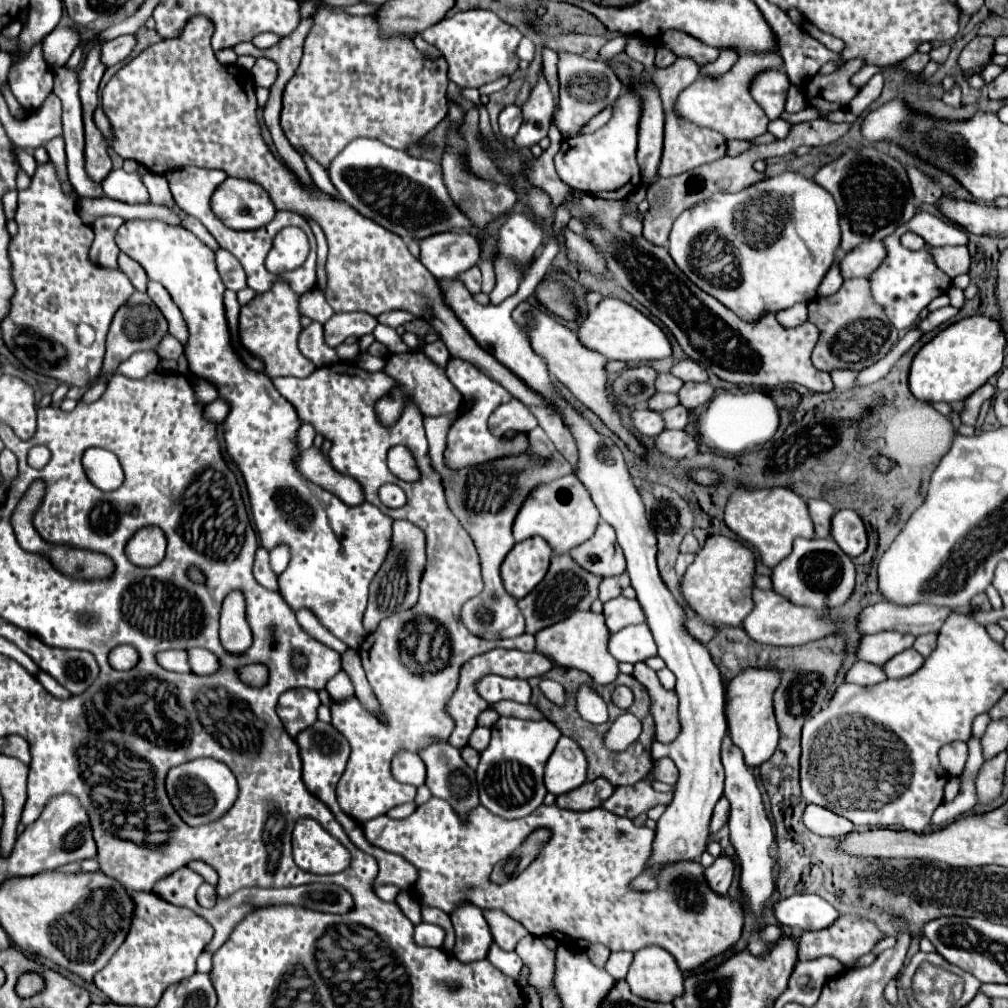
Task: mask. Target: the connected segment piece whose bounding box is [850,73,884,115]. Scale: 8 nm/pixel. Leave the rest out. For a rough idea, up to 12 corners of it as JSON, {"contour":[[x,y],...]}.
{"contour":[[882,73],[876,75],[852,99],[850,111],[860,115],[884,87]]}

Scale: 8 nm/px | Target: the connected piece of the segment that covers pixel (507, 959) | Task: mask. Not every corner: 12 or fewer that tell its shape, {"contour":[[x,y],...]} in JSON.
{"contour":[[496,943],[490,947],[488,961],[504,975],[514,977],[518,985],[522,959],[514,951],[502,951]]}

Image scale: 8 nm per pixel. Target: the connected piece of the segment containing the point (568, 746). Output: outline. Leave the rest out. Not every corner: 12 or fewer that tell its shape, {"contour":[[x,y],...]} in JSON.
{"contour":[[562,735],[546,763],[546,789],[568,793],[586,781],[588,761]]}

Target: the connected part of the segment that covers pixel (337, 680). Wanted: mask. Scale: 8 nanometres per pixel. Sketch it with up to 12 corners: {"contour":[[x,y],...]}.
{"contour":[[340,670],[326,685],[332,701],[355,695],[352,681]]}

